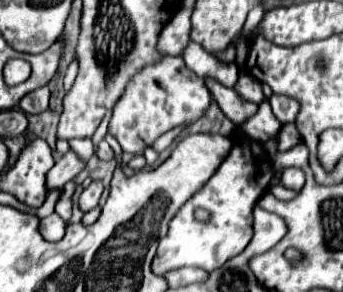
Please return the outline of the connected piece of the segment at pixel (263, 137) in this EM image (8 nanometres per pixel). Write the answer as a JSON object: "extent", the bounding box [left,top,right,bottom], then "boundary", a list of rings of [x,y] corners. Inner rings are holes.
{"extent":[242,100,280,144],"boundary":[[[264,100],[256,112],[256,116],[252,116],[252,120],[246,120],[246,124],[242,124],[242,130],[252,136],[254,140],[266,144],[270,138],[274,138],[280,130],[280,122],[276,120],[272,106],[268,100]]]}

